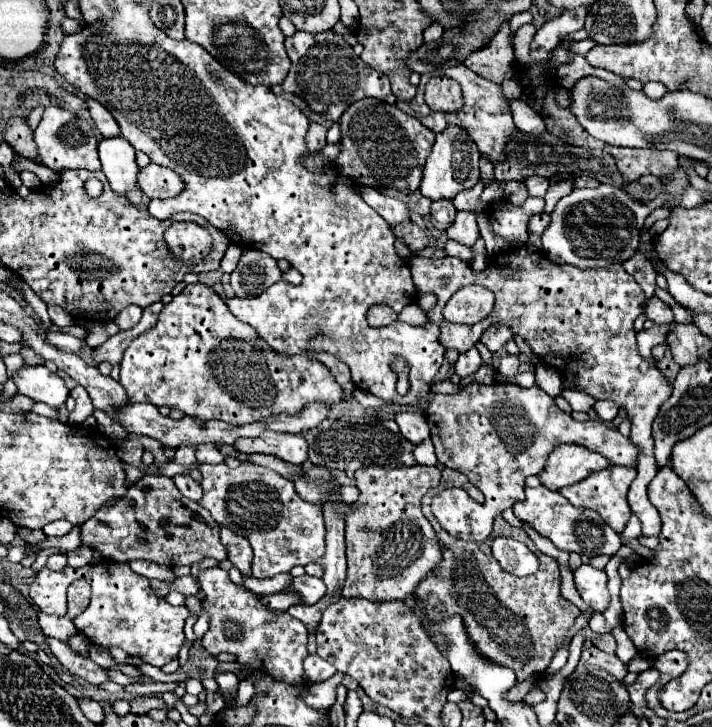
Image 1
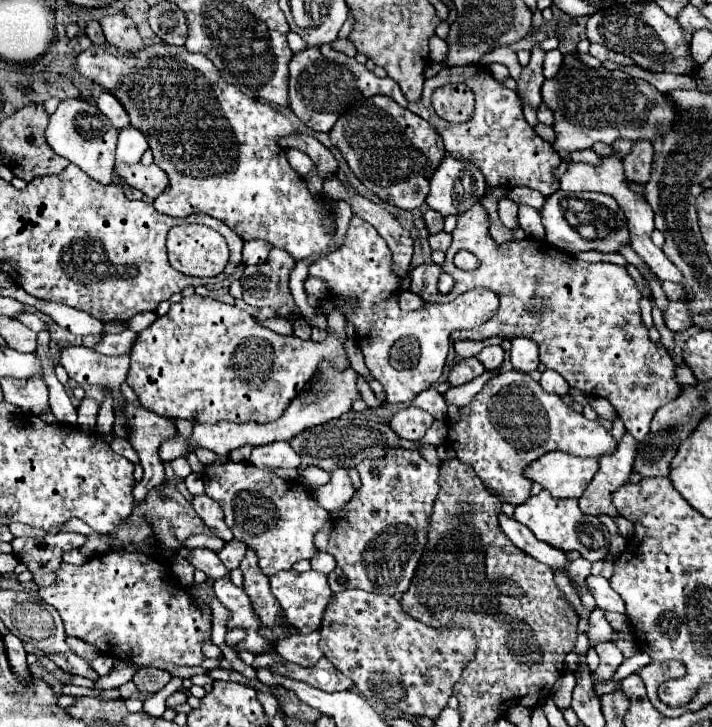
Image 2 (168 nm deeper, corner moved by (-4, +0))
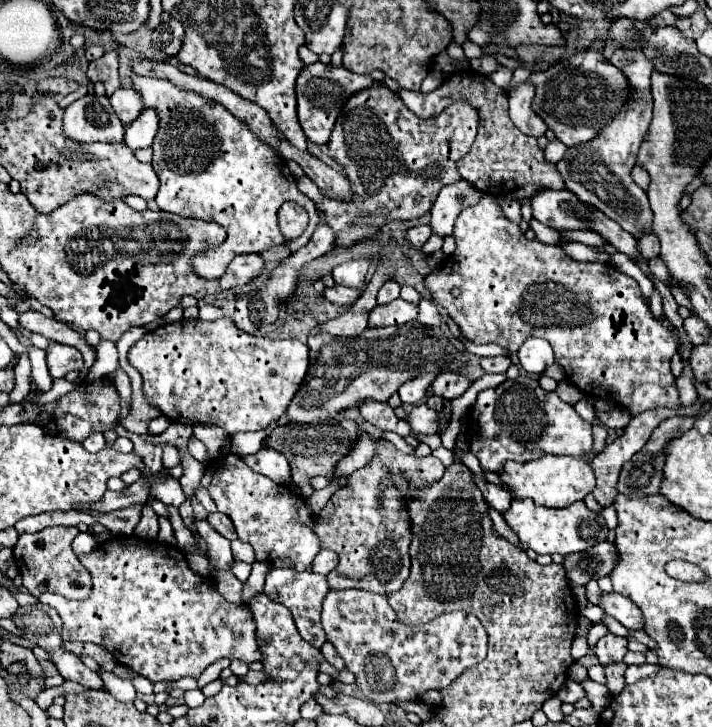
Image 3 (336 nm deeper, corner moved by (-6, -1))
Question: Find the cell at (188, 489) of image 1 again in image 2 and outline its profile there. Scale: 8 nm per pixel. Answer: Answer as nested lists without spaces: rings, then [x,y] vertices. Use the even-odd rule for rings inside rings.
[[[201,494],[201,496],[193,496],[193,508],[195,512],[205,520],[205,524],[209,528],[215,528],[217,530],[217,536],[223,538],[225,542],[227,540],[233,540],[233,534],[229,532],[229,528],[225,526],[223,522],[223,514],[221,514],[221,508],[217,502],[213,502],[213,498],[209,498],[207,494]]]

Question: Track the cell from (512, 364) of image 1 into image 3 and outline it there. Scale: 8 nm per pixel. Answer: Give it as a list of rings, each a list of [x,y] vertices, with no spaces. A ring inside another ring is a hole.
[[[529,337],[521,349],[519,349],[519,361],[521,367],[529,373],[543,373],[549,365],[555,363],[555,355],[551,345],[545,339],[539,337]]]

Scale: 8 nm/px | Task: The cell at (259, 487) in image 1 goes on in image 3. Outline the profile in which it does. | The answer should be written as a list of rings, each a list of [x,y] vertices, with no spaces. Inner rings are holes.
[[[227,453],[223,457],[217,457],[217,459],[209,461],[207,467],[205,467],[205,475],[201,479],[201,485],[209,491],[211,499],[217,505],[217,509],[221,513],[225,513],[233,521],[239,539],[253,545],[257,561],[273,563],[273,561],[277,561],[281,557],[291,557],[297,571],[305,571],[313,563],[315,555],[321,549],[321,541],[315,537],[315,533],[311,529],[313,527],[313,515],[311,515],[309,507],[305,505],[305,501],[291,487],[277,485],[271,479],[261,477],[259,473],[251,471],[241,457],[237,457],[233,453]]]

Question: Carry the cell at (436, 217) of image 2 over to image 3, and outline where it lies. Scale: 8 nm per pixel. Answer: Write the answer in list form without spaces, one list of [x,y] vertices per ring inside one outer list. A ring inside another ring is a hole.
[[[419,225],[419,227],[413,227],[413,229],[407,229],[403,233],[405,241],[413,247],[413,249],[421,249],[421,245],[429,239],[431,235],[431,227],[429,225]]]

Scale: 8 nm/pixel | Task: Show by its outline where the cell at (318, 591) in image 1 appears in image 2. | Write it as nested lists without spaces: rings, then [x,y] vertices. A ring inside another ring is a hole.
[[[287,570],[287,572],[277,572],[271,578],[271,592],[277,598],[277,602],[281,604],[285,618],[289,620],[289,624],[293,624],[295,628],[299,628],[301,634],[313,632],[321,626],[321,616],[325,612],[325,606],[329,604],[333,592],[329,588],[327,576],[315,570],[309,572],[297,572],[297,570]]]

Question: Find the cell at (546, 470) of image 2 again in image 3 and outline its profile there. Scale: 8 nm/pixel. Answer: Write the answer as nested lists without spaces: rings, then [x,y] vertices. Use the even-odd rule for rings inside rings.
[[[545,455],[527,463],[507,461],[507,465],[503,465],[503,473],[499,473],[499,479],[513,493],[515,499],[529,497],[535,501],[535,505],[543,507],[569,507],[595,489],[595,475],[589,463],[585,463],[583,459],[557,455]]]

